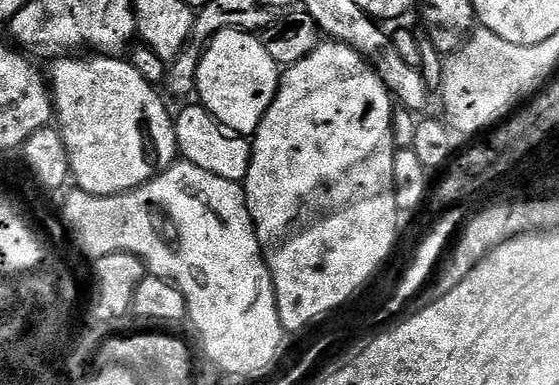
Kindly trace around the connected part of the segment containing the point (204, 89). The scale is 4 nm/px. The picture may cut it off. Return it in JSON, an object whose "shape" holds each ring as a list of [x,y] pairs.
{"shape":[[[223,30],[215,34],[199,62],[195,96],[224,128],[239,136],[252,137],[263,114],[271,106],[280,84],[279,66],[267,54],[260,35],[239,30]]]}

